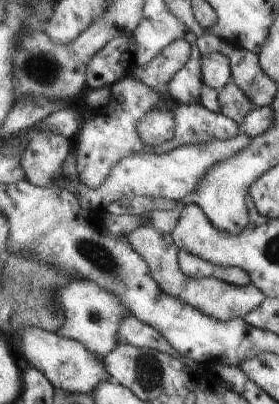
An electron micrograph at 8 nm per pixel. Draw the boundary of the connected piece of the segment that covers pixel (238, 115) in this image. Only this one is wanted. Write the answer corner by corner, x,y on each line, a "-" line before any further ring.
236,79
219,92
219,100
222,112
239,124
245,124
247,116
257,109
253,98
237,84

